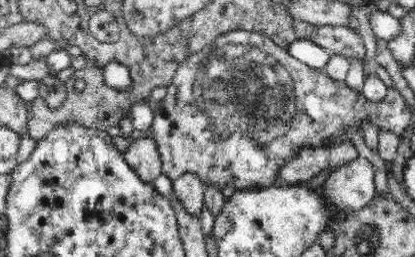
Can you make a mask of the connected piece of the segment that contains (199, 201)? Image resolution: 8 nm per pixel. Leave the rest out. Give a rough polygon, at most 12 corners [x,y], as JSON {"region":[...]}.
{"region":[[192,172],[173,180],[184,211],[200,217],[205,184]]}

